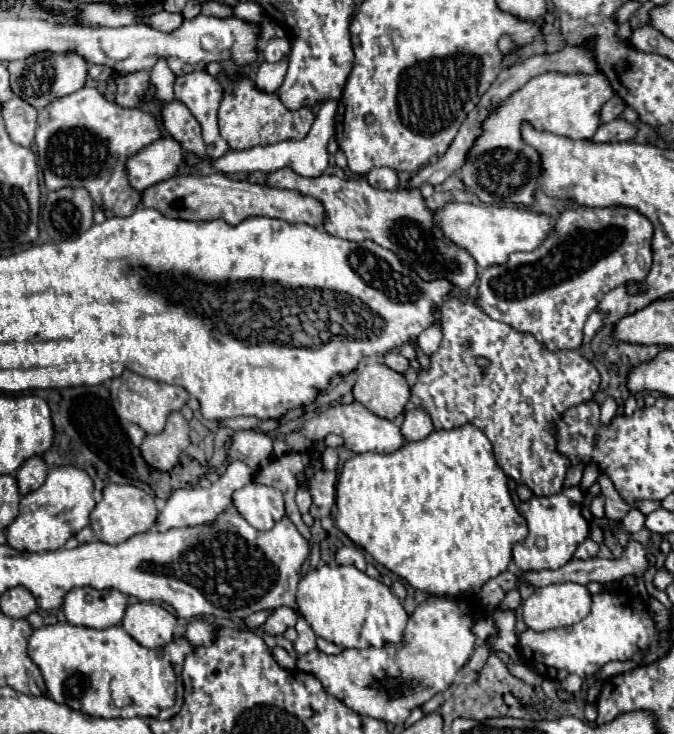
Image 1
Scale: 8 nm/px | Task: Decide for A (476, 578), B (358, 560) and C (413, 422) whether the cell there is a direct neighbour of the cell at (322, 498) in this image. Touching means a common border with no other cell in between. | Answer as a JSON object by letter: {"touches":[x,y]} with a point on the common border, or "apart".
{"A":{"touches":[335,488]},"B":"apart","C":"apart"}

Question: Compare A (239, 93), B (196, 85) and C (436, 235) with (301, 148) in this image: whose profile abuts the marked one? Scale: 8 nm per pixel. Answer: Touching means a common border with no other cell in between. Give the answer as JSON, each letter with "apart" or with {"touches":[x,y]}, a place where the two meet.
{"A":{"touches":[277,142]},"B":{"touches":[220,155]},"C":{"touches":[296,173]}}

